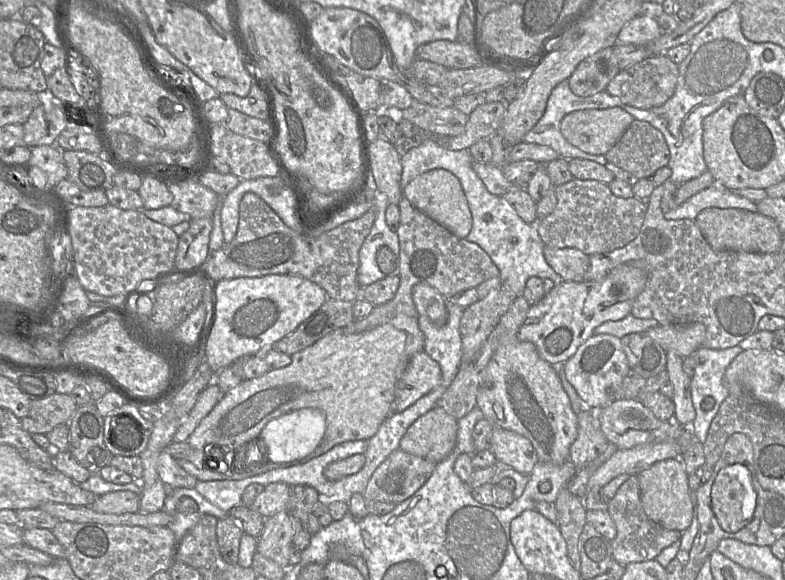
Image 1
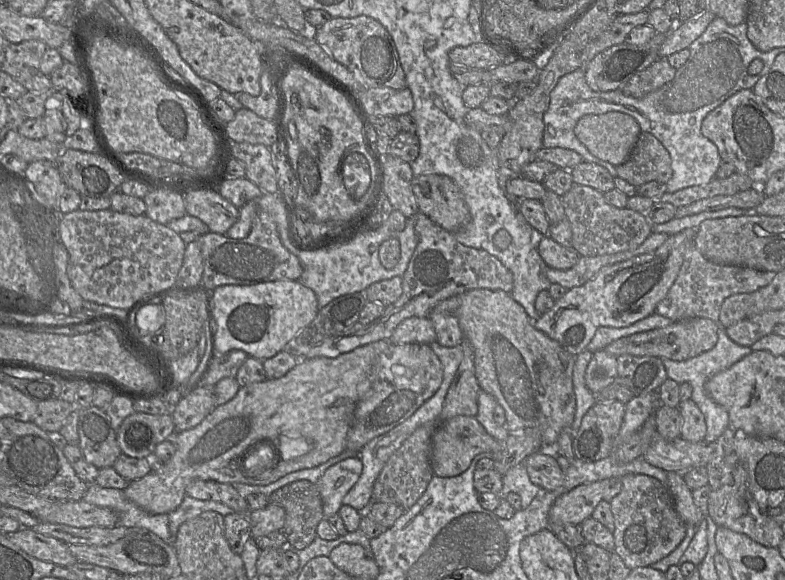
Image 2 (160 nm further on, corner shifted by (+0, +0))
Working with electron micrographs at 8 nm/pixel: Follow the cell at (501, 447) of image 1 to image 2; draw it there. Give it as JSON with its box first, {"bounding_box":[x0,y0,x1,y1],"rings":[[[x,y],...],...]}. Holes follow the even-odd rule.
{"bounding_box":[523,451,564,490],"rings":[[[537,451],[523,461],[532,483],[546,490],[555,490],[564,484],[564,472],[550,455]]]}

